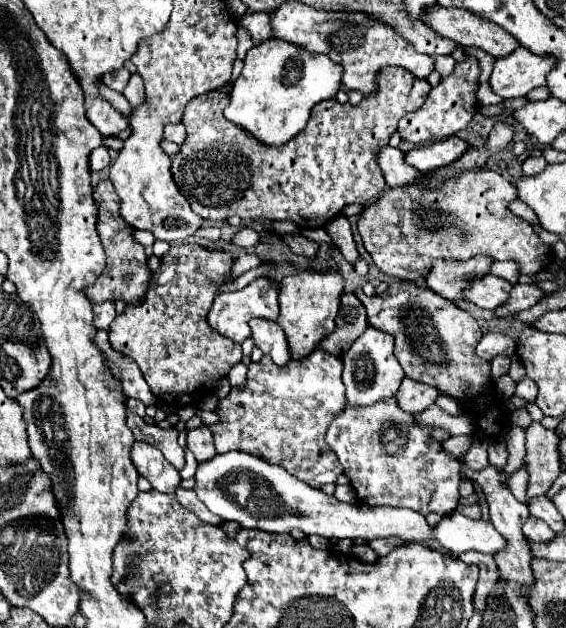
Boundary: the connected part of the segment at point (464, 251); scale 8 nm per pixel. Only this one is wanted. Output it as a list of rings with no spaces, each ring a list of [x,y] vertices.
[[[496,171],[466,173],[438,193],[418,193],[414,185],[386,189],[358,217],[358,233],[382,273],[414,281],[422,279],[438,257],[462,261],[480,253],[496,261],[518,261],[524,275],[536,275],[548,265],[550,247],[538,239],[528,221],[508,209],[508,203],[516,199],[516,187],[508,177]]]

